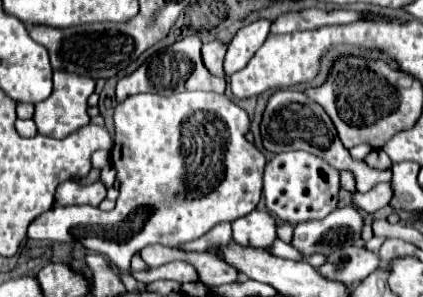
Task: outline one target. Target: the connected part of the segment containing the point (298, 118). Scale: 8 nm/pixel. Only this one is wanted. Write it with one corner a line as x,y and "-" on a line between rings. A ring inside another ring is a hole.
277,89
269,97
265,113
263,113
263,121
261,121
261,139
263,139
263,147
275,155
301,149
317,157
323,157
323,161
327,161
327,165
331,165
337,171
353,173
359,193
367,193
381,181
383,183
391,181
391,169
375,169
375,167
369,167
363,159
361,161
353,159
349,155
349,149
345,149
343,143
339,141
339,135
335,133
335,125
329,119
329,115
301,91

